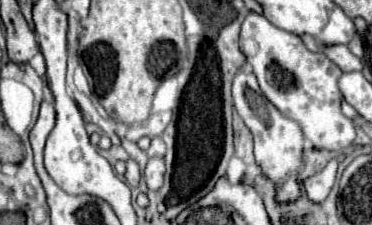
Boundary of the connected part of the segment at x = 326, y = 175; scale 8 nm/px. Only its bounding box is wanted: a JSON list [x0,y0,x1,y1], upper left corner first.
[304,160,338,202]

